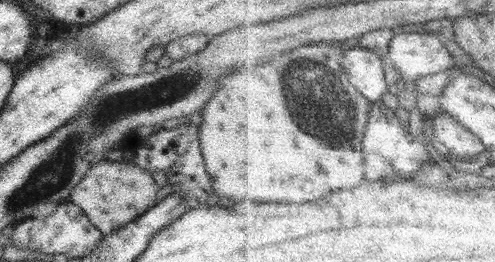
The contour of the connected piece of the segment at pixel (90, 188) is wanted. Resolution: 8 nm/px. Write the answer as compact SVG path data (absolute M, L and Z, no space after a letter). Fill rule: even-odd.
M106 158L90 167L84 178L72 189L68 201L80 207L100 232L110 234L152 208L159 188L147 170L132 164L131 161L118 162Z

